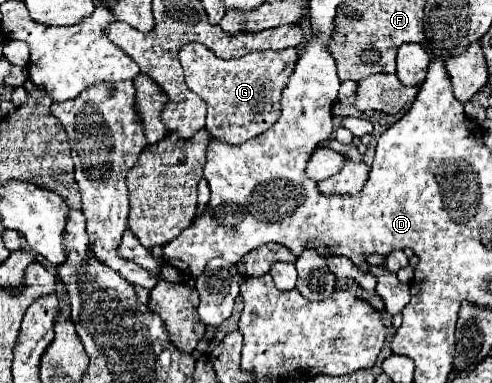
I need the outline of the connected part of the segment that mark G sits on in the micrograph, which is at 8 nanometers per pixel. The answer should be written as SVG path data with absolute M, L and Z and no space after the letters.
M189 43L179 51L179 61L185 71L187 87L207 103L207 125L211 137L239 145L267 131L279 119L279 99L287 77L299 59L297 47L279 51L255 51L239 59L219 59L205 45Z

